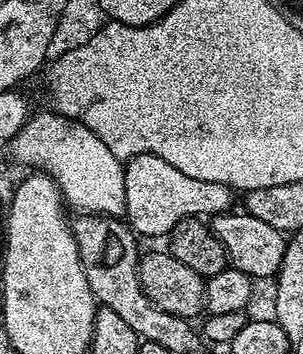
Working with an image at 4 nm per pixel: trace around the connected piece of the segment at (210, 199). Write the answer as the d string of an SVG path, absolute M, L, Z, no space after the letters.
M152 152L133 156L126 161L122 171L125 188L124 217L129 227L141 238L166 237L179 221L189 216L212 218L230 211L234 205L234 191L227 185L191 178Z

